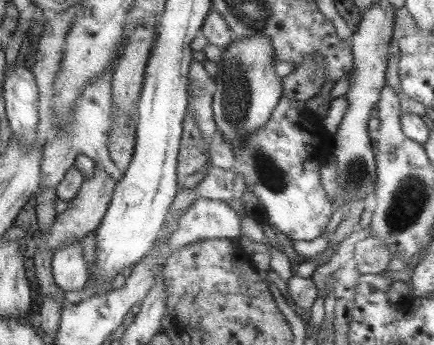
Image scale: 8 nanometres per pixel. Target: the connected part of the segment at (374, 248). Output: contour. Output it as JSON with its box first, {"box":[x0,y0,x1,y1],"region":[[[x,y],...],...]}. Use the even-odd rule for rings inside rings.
{"box":[351,236,392,274],"region":[[[369,236],[354,244],[352,255],[351,263],[360,274],[380,274],[392,259],[383,242]]]}

